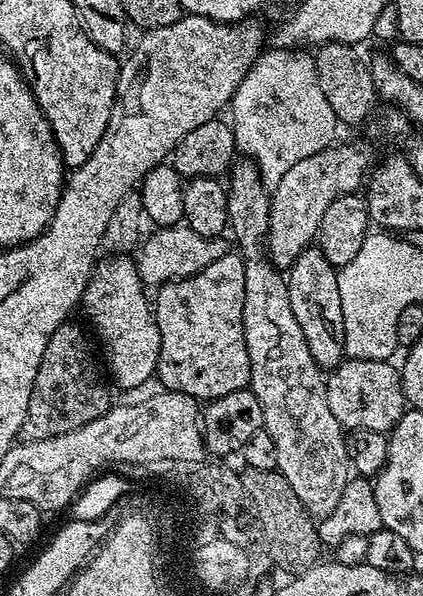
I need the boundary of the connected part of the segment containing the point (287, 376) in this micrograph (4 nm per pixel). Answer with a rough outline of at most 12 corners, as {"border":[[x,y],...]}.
{"border":[[257,162],[227,174],[245,258],[249,385],[276,470],[307,511],[335,511],[347,433],[267,256]]}

